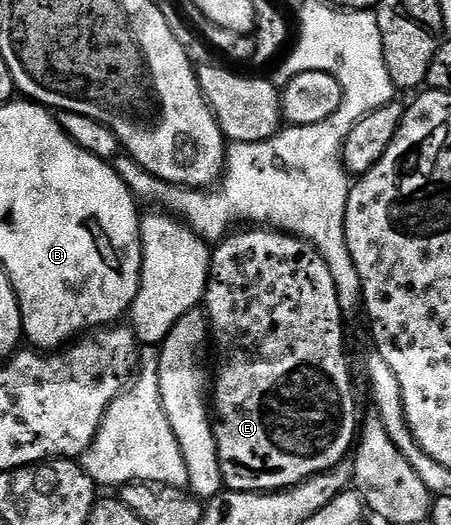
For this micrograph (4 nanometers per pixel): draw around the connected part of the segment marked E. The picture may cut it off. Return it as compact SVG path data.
M240 227L229 232L223 241L212 249L212 266L208 276L208 290L204 293L203 312L208 319L211 352L216 352L214 369L214 392L210 397L212 430L218 447L218 463L222 467L222 479L228 489L247 493L274 493L300 485L314 475L324 473L341 464L353 452L358 436L358 413L356 397L352 394L352 375L348 371L348 357L344 354L345 314L338 303L338 291L326 259L309 241L283 233L271 227Z

